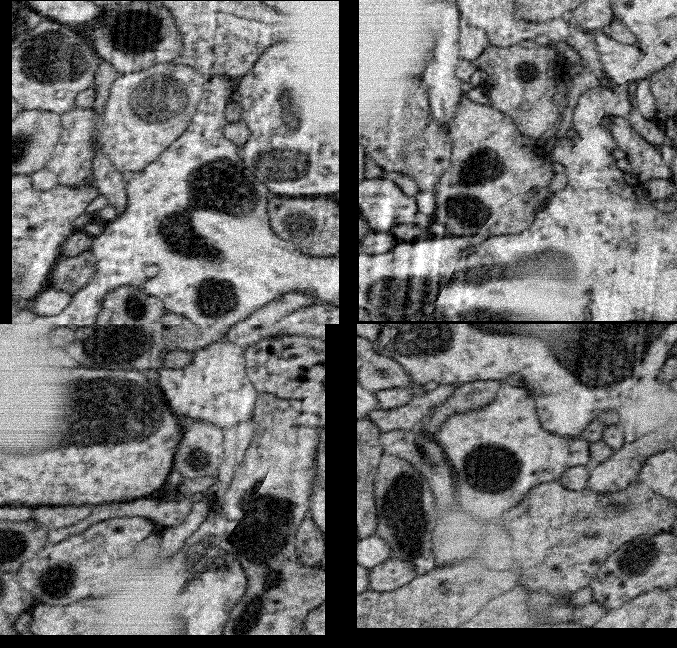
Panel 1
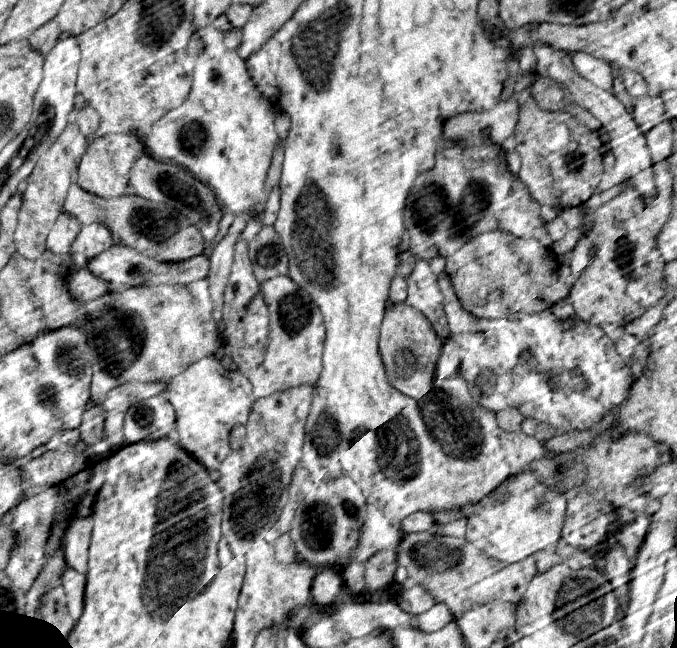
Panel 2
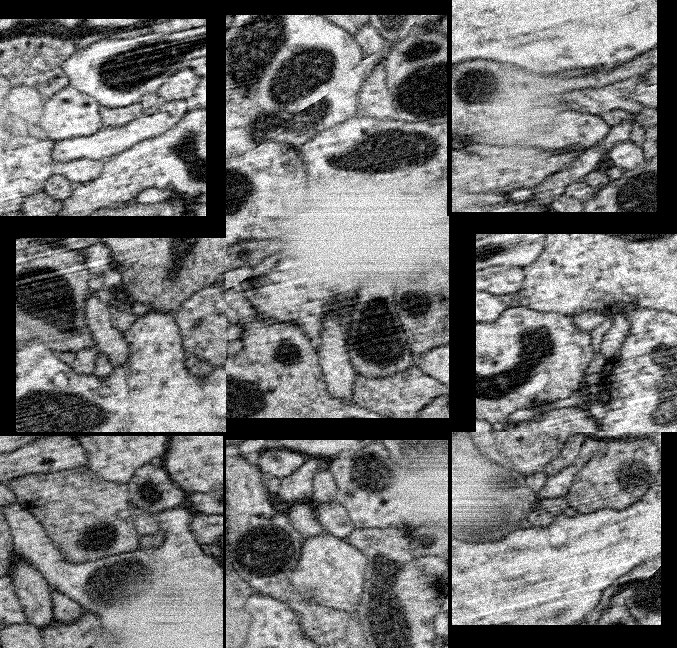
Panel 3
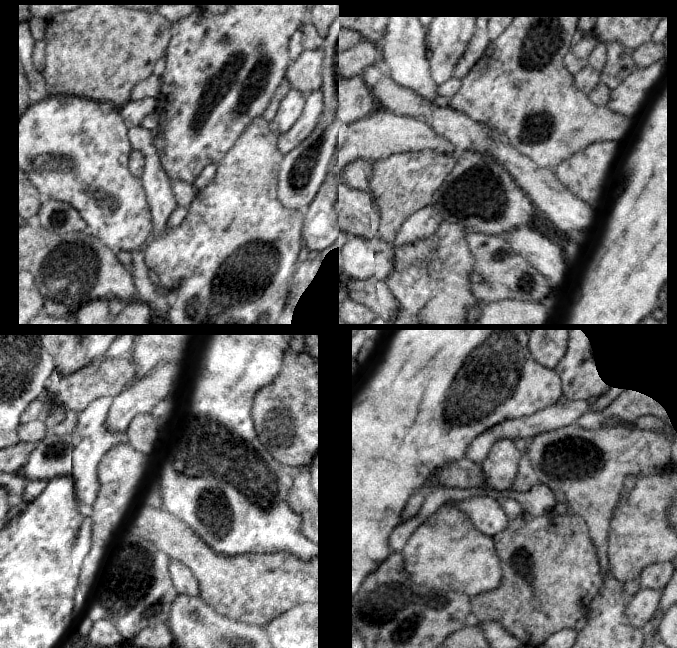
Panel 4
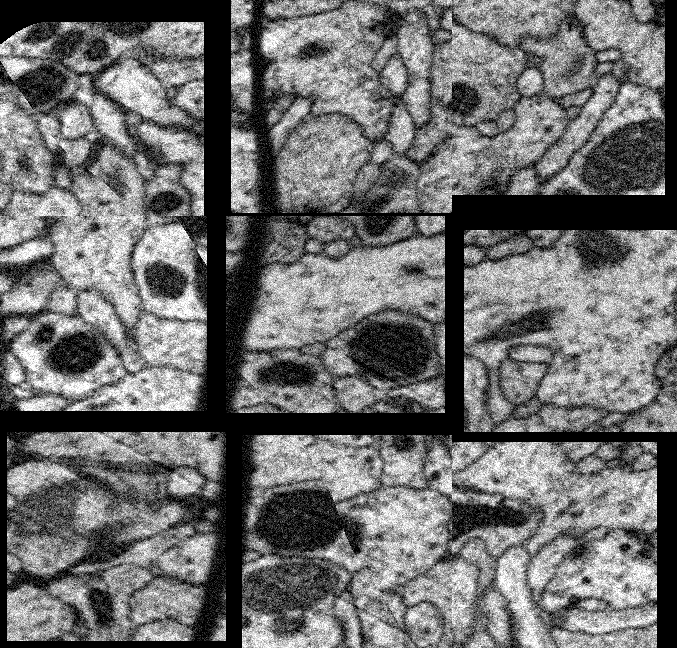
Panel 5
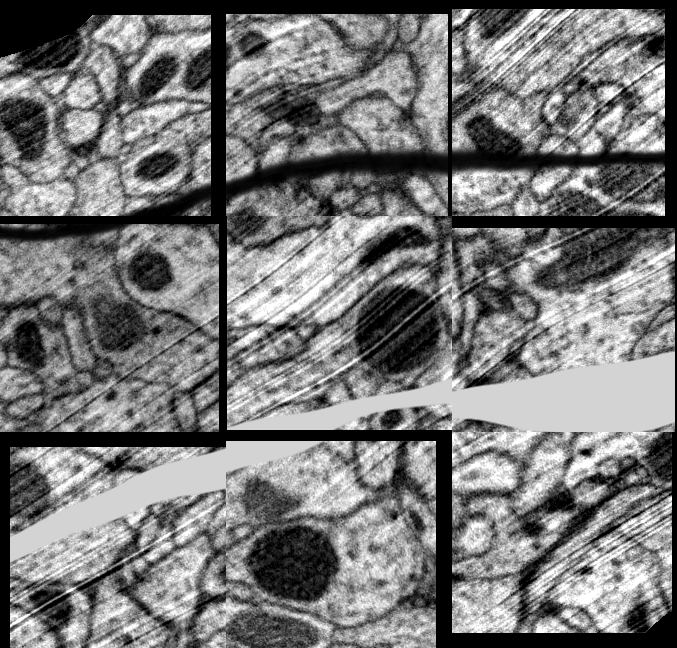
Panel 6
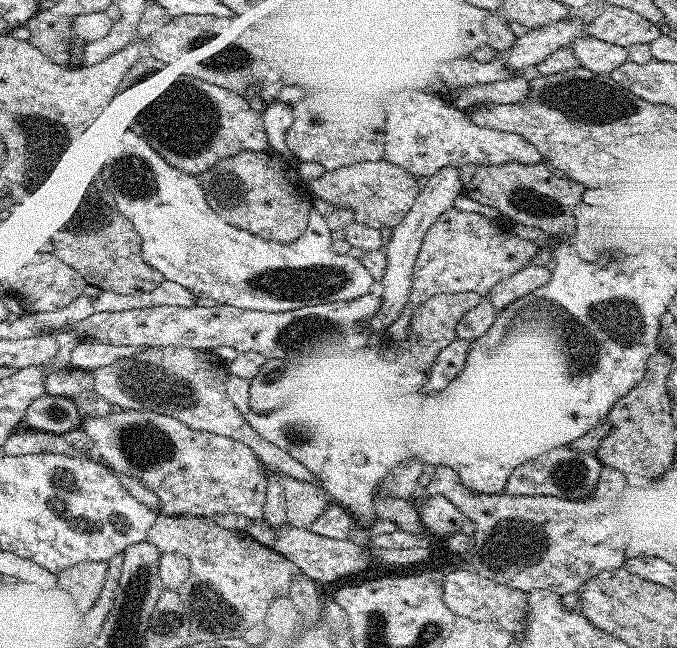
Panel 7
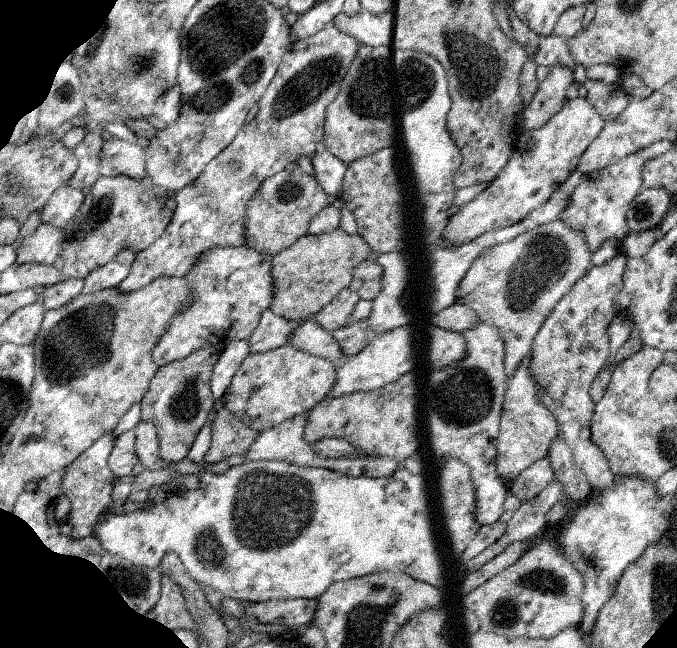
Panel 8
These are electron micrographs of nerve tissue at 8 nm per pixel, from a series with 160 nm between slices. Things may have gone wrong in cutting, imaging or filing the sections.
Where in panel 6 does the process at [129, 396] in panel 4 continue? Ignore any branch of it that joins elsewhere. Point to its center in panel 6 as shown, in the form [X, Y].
[190, 522]

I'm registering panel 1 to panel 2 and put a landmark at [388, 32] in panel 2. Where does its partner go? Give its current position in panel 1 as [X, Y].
[616, 301]

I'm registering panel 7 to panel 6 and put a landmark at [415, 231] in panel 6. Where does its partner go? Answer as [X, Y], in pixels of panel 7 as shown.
[371, 284]

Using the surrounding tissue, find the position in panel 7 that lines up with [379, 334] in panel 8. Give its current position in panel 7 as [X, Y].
[357, 287]

